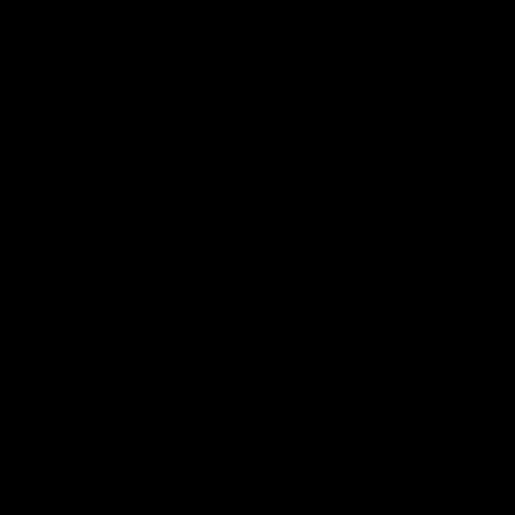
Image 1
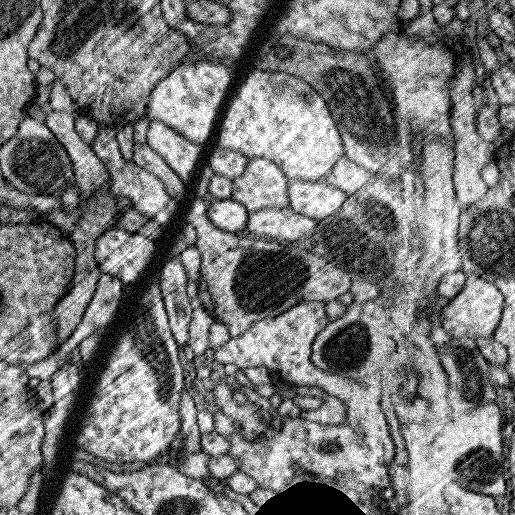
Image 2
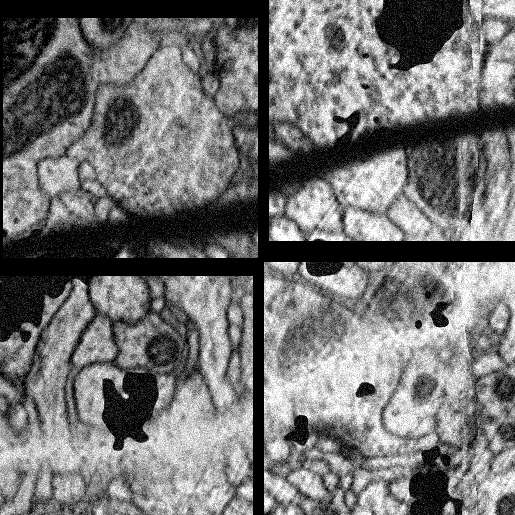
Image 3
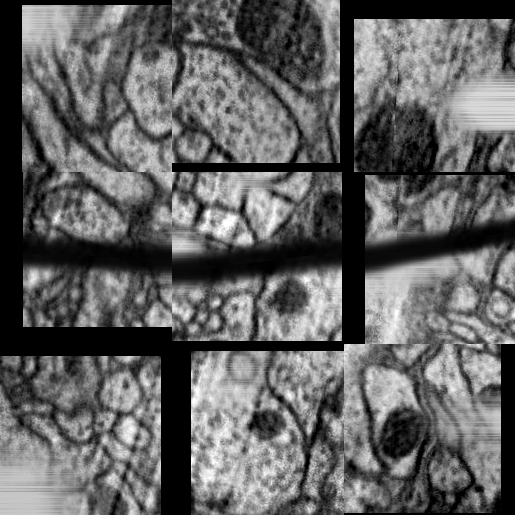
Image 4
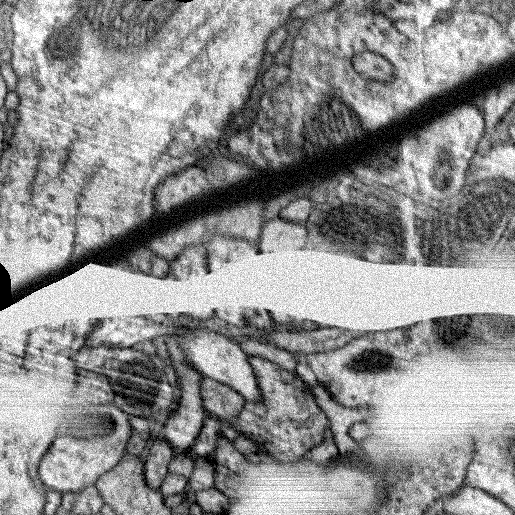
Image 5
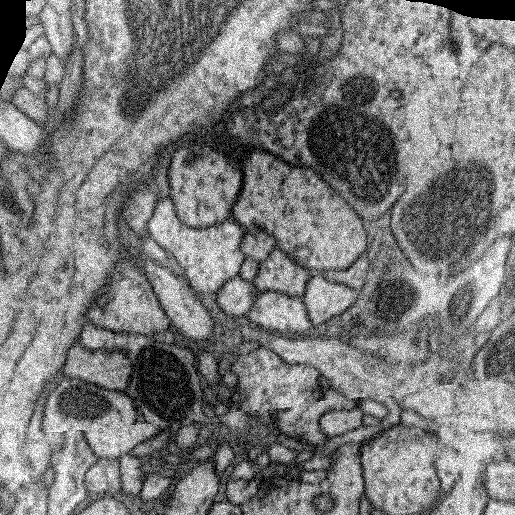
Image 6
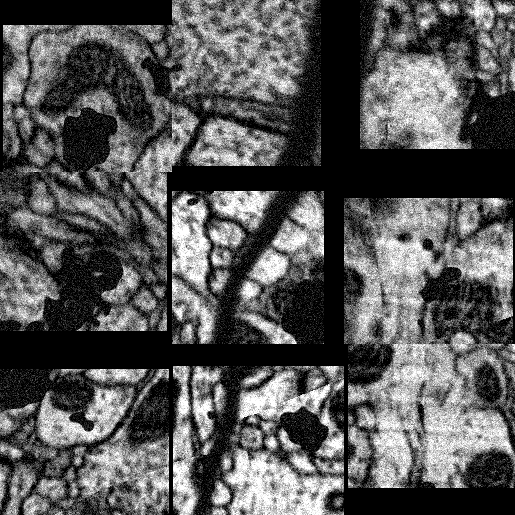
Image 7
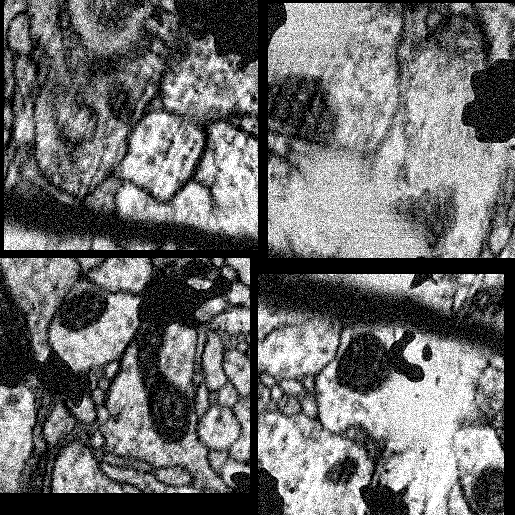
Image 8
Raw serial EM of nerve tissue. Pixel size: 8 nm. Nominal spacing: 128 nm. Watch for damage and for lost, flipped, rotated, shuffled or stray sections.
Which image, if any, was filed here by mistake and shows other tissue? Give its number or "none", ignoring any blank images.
none

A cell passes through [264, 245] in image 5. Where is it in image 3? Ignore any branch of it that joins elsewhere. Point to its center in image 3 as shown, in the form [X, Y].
[376, 232]

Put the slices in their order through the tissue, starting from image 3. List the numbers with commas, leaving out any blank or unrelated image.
3, 2, 7, 8, 4, 6, 5

